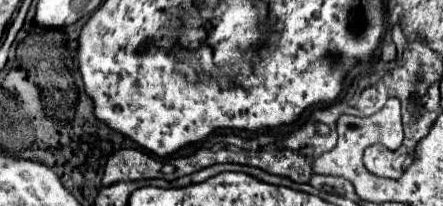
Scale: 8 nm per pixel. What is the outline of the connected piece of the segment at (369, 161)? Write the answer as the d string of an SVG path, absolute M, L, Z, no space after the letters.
M406 130L406 140L396 152L390 152L380 144L368 146L364 150L364 168L380 178L398 178L406 170L406 166L412 164L416 144L418 140L410 140L410 134Z

